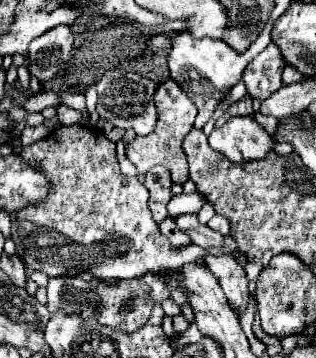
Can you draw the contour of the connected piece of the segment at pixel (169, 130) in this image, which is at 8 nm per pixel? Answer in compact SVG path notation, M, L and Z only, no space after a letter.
M166 80L158 84L156 108L158 108L158 122L156 122L154 132L148 136L136 136L126 146L126 156L140 174L146 174L152 166L162 164L170 170L170 176L176 184L184 184L189 179L189 167L184 150L182 150L182 140L186 138L188 130L192 130L192 124L196 118L196 106L192 104L188 96L184 96L184 90L174 80Z

